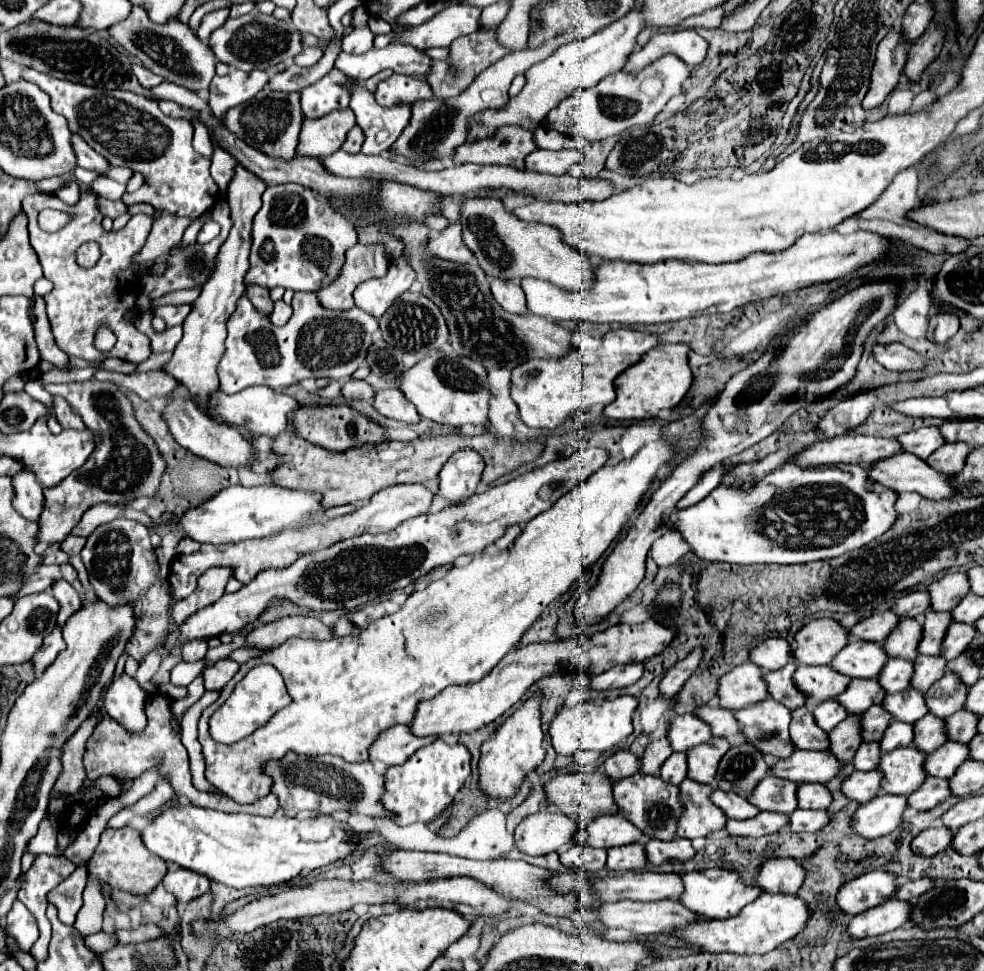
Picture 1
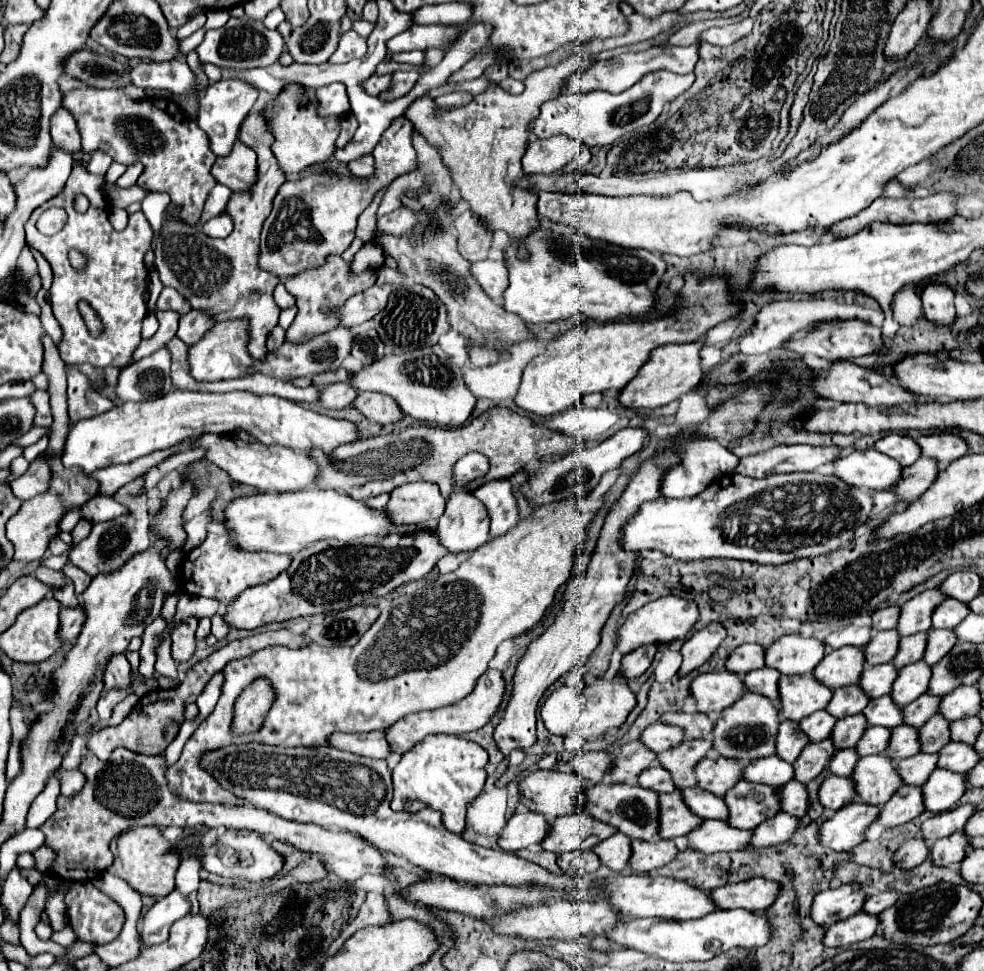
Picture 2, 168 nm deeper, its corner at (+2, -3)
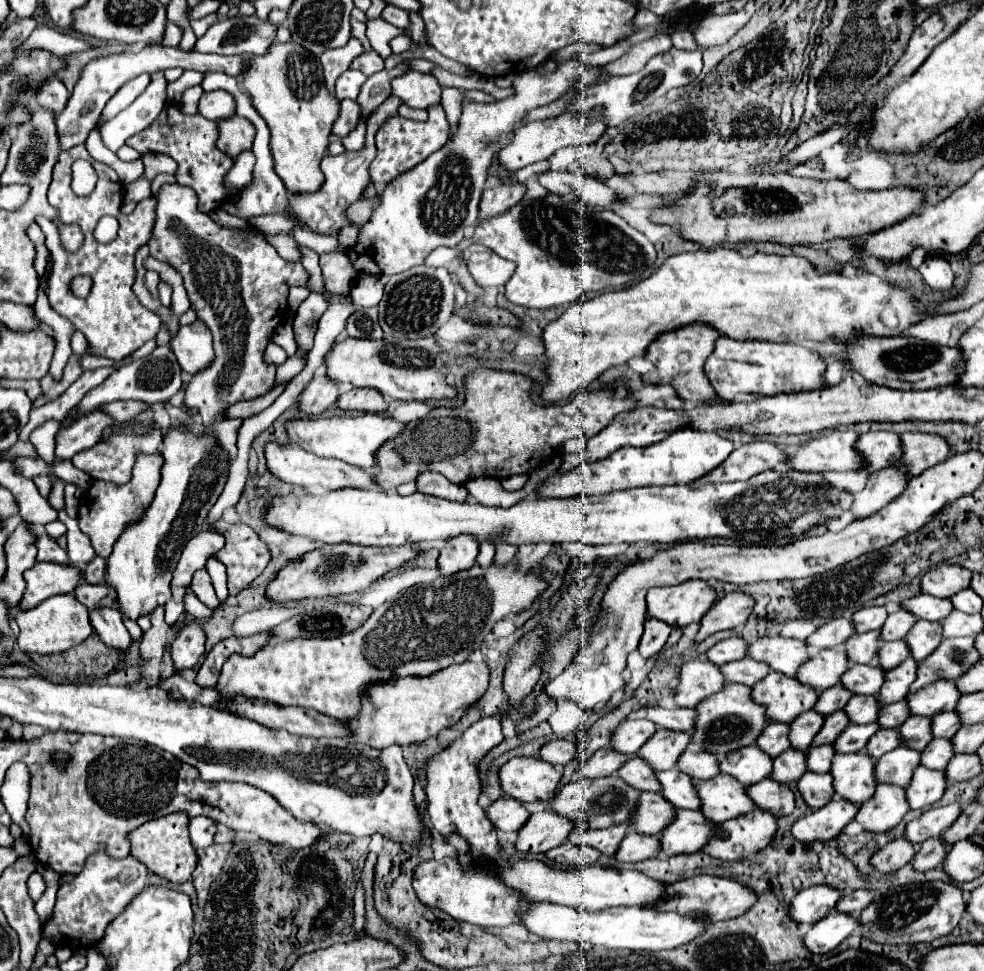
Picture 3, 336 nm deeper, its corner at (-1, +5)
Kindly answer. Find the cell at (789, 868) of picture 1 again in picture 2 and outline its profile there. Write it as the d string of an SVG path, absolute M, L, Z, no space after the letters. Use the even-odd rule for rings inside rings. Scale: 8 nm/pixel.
M754 878L738 884L726 884L710 890L710 898L718 910L742 908L748 912L762 912L770 908L776 896L778 896L778 884L762 878Z

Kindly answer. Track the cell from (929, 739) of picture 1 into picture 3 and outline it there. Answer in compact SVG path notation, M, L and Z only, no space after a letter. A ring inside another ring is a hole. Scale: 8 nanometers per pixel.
M881 728L867 744L867 754L875 760L881 758L885 752L891 752L893 748L901 746L901 734L897 732L897 728Z

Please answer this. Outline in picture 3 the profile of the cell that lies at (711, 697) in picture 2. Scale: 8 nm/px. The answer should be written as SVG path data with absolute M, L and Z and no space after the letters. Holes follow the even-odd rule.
M697 658L681 668L675 702L681 708L697 708L701 700L721 692L723 686L725 676L721 676L721 668L707 658Z

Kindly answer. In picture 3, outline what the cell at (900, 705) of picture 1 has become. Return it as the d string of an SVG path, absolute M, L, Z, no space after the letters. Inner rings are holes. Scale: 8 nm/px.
M853 696L845 706L845 712L853 724L869 724L877 722L881 704L877 704L877 696Z

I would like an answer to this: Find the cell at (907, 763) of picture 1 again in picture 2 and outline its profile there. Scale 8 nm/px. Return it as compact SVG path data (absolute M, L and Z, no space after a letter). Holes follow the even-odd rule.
M884 754L860 758L850 778L854 782L856 796L864 804L872 806L882 806L902 786L898 772L894 772L894 764L886 760Z

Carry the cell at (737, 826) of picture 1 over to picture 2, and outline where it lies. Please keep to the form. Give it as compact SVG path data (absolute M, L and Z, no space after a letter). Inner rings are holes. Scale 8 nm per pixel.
M704 820L698 828L688 832L686 838L690 850L716 854L746 848L746 840L750 840L750 830L734 830L724 820Z

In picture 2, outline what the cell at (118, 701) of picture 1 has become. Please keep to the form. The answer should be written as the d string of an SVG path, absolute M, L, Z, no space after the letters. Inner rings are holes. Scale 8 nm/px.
M124 654L110 656L104 670L104 690L110 688L126 688L132 682L132 668Z

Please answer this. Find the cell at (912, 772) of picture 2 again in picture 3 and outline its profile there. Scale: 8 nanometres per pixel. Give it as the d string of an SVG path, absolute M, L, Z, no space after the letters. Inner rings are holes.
M899 746L893 752L887 752L885 756L881 756L877 760L877 764L875 764L877 782L897 784L897 786L907 788L919 762L921 762L919 752L913 752L913 748Z

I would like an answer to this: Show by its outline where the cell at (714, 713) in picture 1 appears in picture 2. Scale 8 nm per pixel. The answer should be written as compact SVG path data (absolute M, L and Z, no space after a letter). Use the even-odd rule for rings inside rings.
M668 712L660 718L664 724L674 724L682 728L686 738L710 738L714 722L706 714L684 714L684 712Z

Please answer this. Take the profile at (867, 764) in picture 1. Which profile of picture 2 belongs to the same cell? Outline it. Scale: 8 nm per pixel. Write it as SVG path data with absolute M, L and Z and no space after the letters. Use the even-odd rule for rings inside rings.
M838 750L828 762L828 772L834 776L850 776L856 762L858 754L854 750Z

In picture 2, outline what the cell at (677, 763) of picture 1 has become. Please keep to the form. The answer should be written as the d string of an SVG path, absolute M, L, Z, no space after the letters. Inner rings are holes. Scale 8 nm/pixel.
M660 764L648 766L640 776L638 776L638 786L652 790L652 792L674 792L674 782L670 780L670 772L666 772Z

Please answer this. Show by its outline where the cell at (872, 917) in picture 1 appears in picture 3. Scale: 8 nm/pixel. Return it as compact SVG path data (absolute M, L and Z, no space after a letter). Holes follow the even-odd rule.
M829 912L829 916L813 924L813 928L805 934L803 940L813 954L827 954L837 948L859 926L859 920L849 914Z

